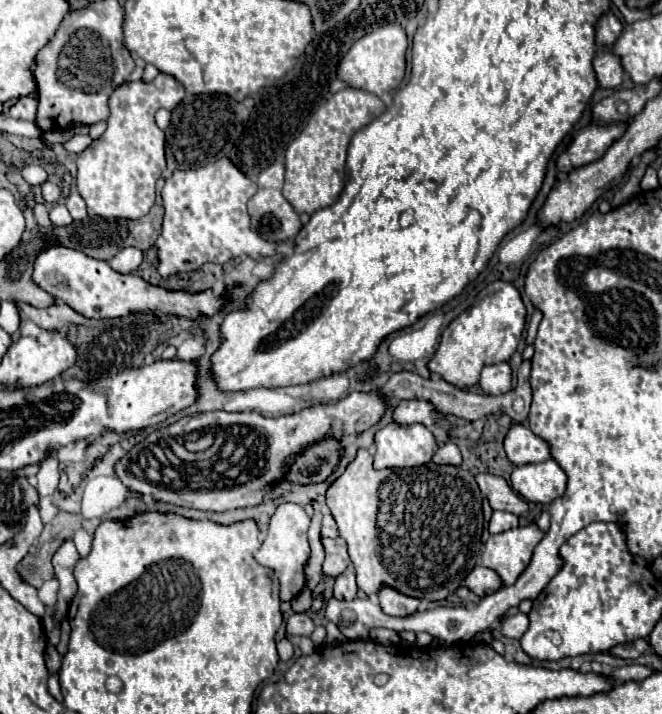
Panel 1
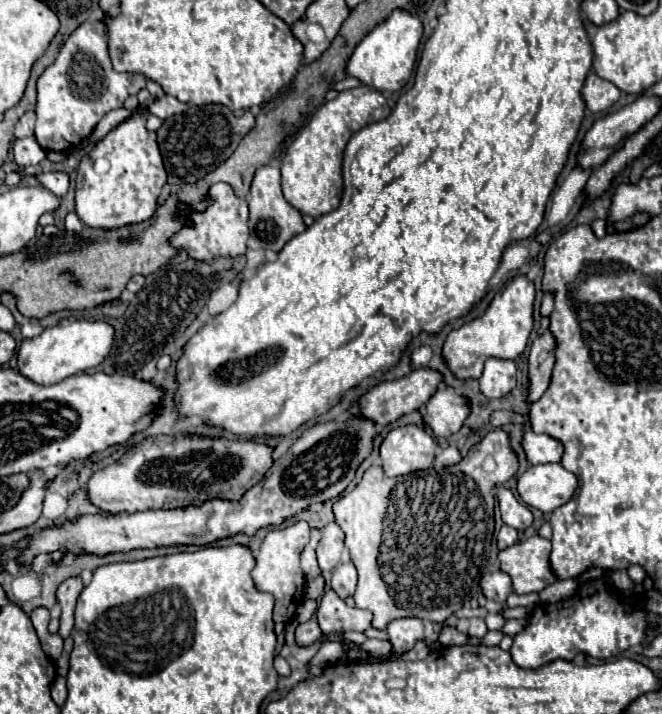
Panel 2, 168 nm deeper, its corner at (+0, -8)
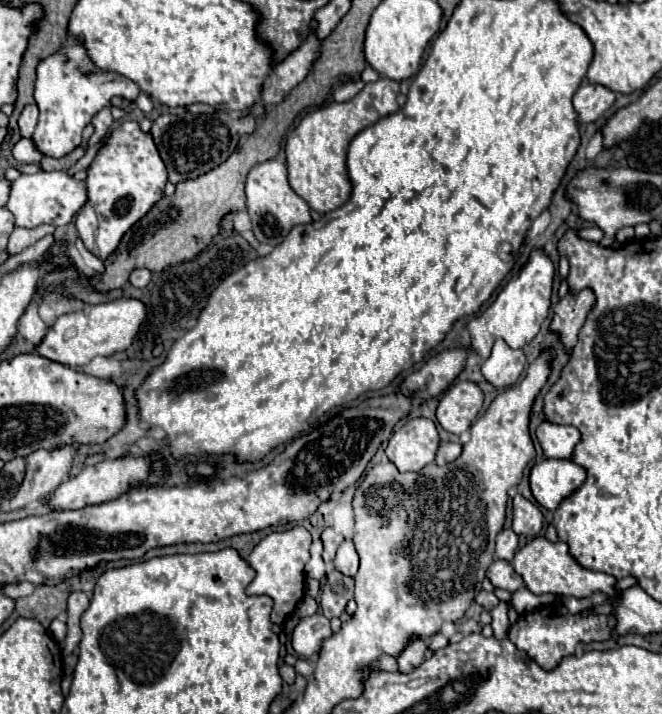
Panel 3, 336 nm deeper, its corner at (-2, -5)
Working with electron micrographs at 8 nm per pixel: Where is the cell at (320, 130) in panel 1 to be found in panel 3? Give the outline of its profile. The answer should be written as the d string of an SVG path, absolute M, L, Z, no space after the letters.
M380 77L374 83L366 83L366 87L360 91L356 99L346 103L332 101L330 105L308 113L300 121L300 125L294 131L290 131L284 147L288 181L290 187L310 205L310 209L324 215L328 211L342 207L350 199L348 189L352 189L352 185L348 181L348 171L346 171L348 143L364 127L376 123L380 117L398 111L398 103L396 103L398 89L400 87L396 81Z

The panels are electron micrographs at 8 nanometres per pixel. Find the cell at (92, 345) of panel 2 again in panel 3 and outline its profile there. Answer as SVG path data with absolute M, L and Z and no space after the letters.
M116 299L110 303L94 305L86 313L62 315L52 325L52 329L42 339L42 343L36 345L34 353L66 367L84 367L94 357L110 357L114 353L128 349L144 317L146 317L146 307L136 299Z

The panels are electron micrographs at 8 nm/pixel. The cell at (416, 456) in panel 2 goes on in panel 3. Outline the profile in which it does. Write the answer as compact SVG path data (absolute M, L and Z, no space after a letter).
M418 417L402 425L386 443L386 455L400 473L420 471L434 461L438 431L434 421Z

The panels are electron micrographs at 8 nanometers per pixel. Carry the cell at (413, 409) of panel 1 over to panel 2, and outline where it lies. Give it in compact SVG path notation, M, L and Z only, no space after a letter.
M440 386L440 390L426 404L426 424L440 438L456 434L464 420L470 416L470 398L458 394L452 386Z

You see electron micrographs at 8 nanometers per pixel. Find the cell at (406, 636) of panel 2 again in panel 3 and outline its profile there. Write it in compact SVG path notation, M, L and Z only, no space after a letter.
M414 637L414 639L406 645L406 649L396 657L396 659L398 659L398 669L400 669L402 673L408 673L410 669L418 667L418 665L424 661L426 649L428 649L426 641L420 639L420 637Z

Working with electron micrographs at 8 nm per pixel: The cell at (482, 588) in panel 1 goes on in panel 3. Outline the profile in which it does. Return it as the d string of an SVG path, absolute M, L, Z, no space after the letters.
M494 561L494 563L490 565L486 577L490 579L490 583L492 583L494 587L506 589L506 591L510 591L510 593L518 591L518 589L524 585L522 577L518 577L518 573L514 573L514 569L512 569L512 565L510 565L508 561Z

